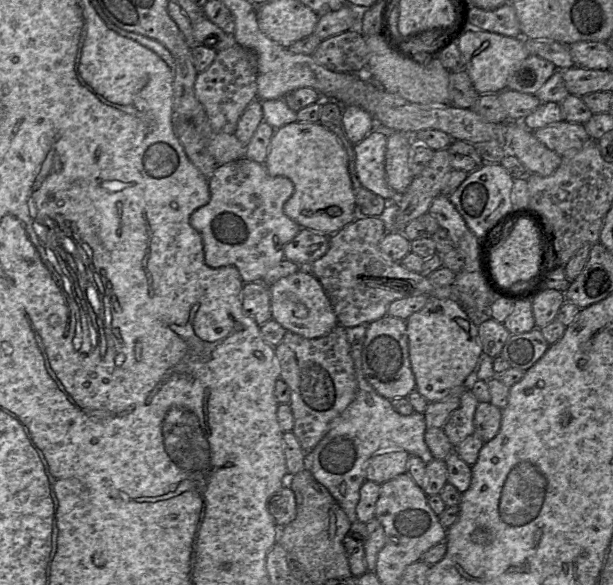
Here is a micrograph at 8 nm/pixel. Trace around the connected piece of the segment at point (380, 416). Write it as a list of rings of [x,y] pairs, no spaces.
[[[368,325],[346,328],[357,378],[355,398],[332,422],[332,428],[313,450],[305,454],[306,468],[330,492],[351,523],[357,522],[356,506],[360,499],[360,489],[367,480],[366,468],[373,455],[385,450],[405,450],[426,464],[434,459],[425,442],[427,427],[424,413],[414,412],[409,416],[399,414],[394,410],[391,400],[378,394],[363,373],[362,350]]]

